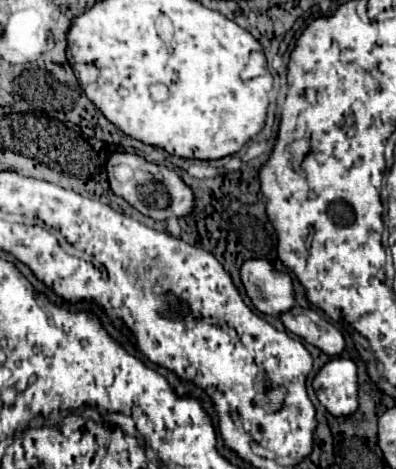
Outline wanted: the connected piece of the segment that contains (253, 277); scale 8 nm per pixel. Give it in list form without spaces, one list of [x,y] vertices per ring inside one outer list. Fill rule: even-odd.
[[[248,259],[240,267],[246,295],[260,313],[278,315],[294,305],[292,279],[276,271],[266,259]]]

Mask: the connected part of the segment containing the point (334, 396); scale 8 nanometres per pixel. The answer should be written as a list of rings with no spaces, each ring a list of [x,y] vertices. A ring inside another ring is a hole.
[[[332,357],[320,367],[318,375],[312,379],[314,393],[318,401],[334,417],[350,415],[358,407],[358,385],[356,385],[356,365],[350,359]]]

